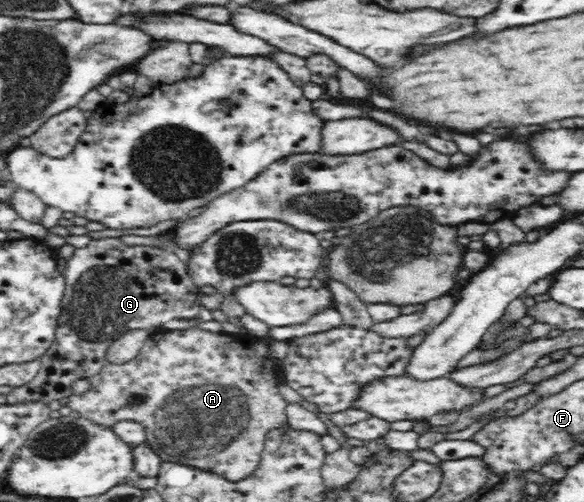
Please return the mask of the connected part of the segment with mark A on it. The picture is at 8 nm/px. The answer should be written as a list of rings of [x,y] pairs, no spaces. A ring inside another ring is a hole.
[[[188,324],[184,330],[151,331],[149,339],[145,342],[144,348],[140,350],[136,358],[122,364],[105,362],[100,374],[87,378],[88,382],[90,382],[90,389],[83,394],[70,395],[68,397],[68,406],[73,411],[78,412],[80,416],[90,419],[94,423],[100,423],[105,427],[111,428],[119,420],[136,420],[146,427],[148,443],[162,457],[162,460],[212,472],[232,483],[240,482],[244,478],[248,478],[258,468],[268,434],[272,430],[278,430],[278,428],[282,428],[282,426],[290,422],[288,406],[291,403],[286,402],[286,398],[282,397],[283,376],[278,377],[280,361],[270,354],[270,344],[271,340],[269,338],[251,336],[249,333],[243,334],[241,331],[239,333],[234,333],[231,330],[219,333],[210,332],[192,324]]]

